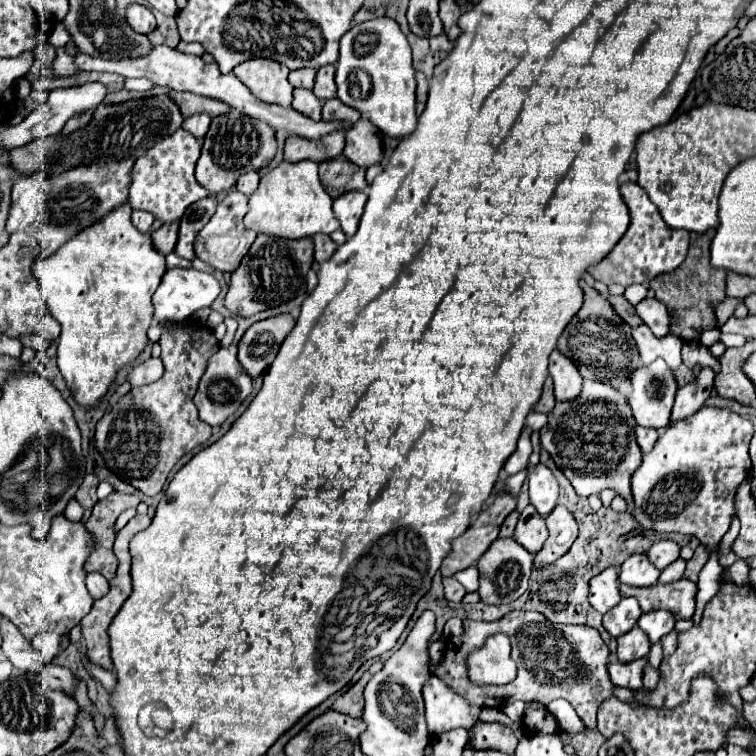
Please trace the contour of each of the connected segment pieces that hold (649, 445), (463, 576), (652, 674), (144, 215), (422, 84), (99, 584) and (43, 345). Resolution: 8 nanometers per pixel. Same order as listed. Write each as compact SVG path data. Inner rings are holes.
M638 426L636 428L636 440L638 440L638 446L642 452L650 452L658 440L658 432L652 430L652 428L644 428L644 426Z
M470 566L462 572L458 572L454 578L466 588L466 592L476 592L478 590L478 570L476 570L476 566Z
M650 664L644 668L644 686L646 686L646 690L654 690L656 688L656 684L658 684L658 678L660 678L660 674L658 674L658 670L656 668L652 668Z
M134 210L134 212L132 212L132 224L134 224L140 232L148 232L150 226L152 226L152 222L154 222L154 216L152 216L150 212L146 212L146 210Z
M416 72L416 82L418 82L418 90L416 90L416 114L424 112L426 106L426 98L428 98L428 80L422 72Z
M90 572L86 576L86 588L88 588L88 592L90 592L92 598L102 598L108 592L108 580L102 574Z
M30 335L30 336L22 336L20 338L24 347L32 348L36 352L38 351L46 351L50 345L50 342L44 340L41 336Z

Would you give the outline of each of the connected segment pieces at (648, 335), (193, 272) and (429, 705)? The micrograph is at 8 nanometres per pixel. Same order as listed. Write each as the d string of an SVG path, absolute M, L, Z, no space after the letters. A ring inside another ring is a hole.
M640 324L638 328L632 328L632 338L636 340L640 360L644 364L652 364L656 358L664 358L672 370L676 370L682 364L682 358L680 358L682 340L680 338L676 336L656 338L644 324Z
M170 268L170 270L166 270L166 274L164 274L158 290L154 292L154 298L152 298L154 320L156 322L162 322L162 320L184 322L196 310L212 306L212 302L218 298L218 294L220 294L220 284L212 274L200 272L196 268Z
M430 676L422 686L424 704L426 704L426 722L428 732L436 738L442 732L452 728L470 728L476 722L478 706L460 698L452 688L448 688L438 676Z

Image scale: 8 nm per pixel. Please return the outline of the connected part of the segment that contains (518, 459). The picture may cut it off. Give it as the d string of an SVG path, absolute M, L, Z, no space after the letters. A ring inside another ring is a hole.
M524 426L522 434L520 434L520 440L518 440L518 448L514 450L514 454L506 460L504 464L504 470L506 474L516 474L518 470L524 470L528 466L528 456L532 452L532 444L530 444L530 434L532 430L528 426Z

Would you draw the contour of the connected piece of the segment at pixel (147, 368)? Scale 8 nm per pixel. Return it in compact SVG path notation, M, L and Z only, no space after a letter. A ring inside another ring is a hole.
M148 358L146 362L134 366L126 380L128 380L132 386L144 386L144 384L156 382L156 380L162 376L162 372L164 372L162 360L160 360L160 358Z

